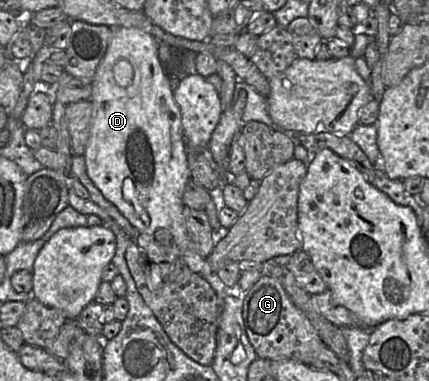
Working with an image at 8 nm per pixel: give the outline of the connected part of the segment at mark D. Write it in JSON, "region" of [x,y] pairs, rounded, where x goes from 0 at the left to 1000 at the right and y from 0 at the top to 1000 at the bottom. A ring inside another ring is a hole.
{"region":[[[263,73],[263,92],[212,218],[210,262],[217,291],[210,354],[196,399],[200,449],[240,514],[273,543],[326,614],[359,619],[368,601],[392,604],[431,698],[483,738],[485,724],[506,714],[497,714],[483,682],[452,659],[436,609],[429,572],[431,538],[424,525],[431,488],[443,470],[436,386],[420,283],[406,260],[394,199],[371,157],[368,123],[371,110],[331,76]],[[280,155],[296,155],[312,184],[310,210],[296,228],[277,226],[263,197],[263,173]]]}

